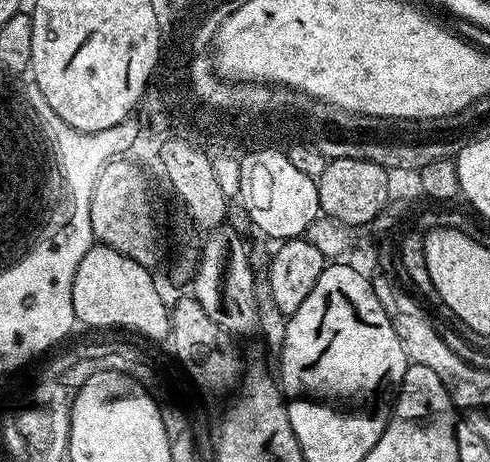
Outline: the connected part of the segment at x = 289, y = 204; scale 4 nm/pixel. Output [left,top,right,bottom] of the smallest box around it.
[238,146,321,242]

